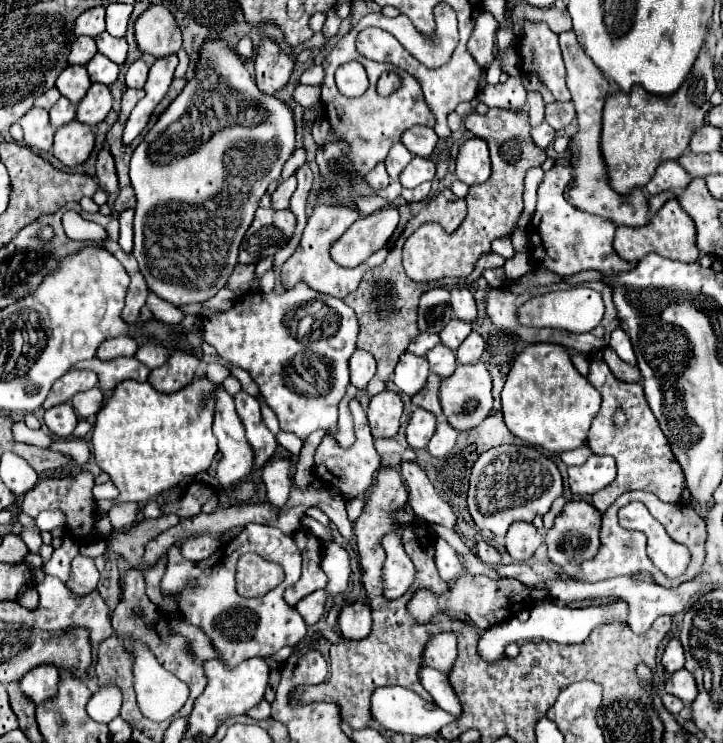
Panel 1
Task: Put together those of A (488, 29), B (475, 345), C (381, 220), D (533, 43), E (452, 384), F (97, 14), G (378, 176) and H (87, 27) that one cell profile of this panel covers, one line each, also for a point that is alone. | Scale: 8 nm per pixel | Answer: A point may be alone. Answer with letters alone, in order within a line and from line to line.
A
B
C
D
E
F H
G

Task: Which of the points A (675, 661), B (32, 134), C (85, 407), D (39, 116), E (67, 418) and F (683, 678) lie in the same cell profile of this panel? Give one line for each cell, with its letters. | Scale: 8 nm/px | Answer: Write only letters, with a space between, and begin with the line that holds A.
A
B D
C
E
F

